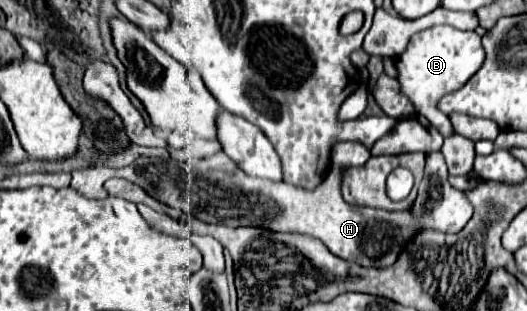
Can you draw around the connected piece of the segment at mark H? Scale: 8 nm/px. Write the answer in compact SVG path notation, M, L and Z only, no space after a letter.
M356 141L336 143L332 149L334 165L330 175L314 191L294 187L288 183L272 183L270 179L254 179L244 175L224 151L212 157L198 159L198 171L192 183L192 205L198 219L206 223L220 223L228 227L262 227L270 231L298 231L320 239L336 257L354 261L364 267L392 265L404 245L422 227L438 229L442 233L458 233L472 217L472 203L464 191L458 191L448 181L448 171L442 153L428 153L424 177L418 187L418 197L408 211L380 211L370 207L354 207L342 199L340 169L342 165L364 165L370 159L366 145Z

